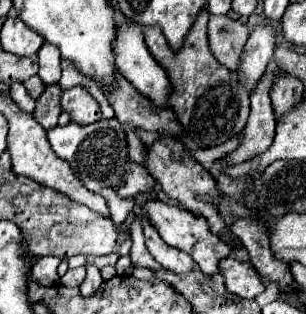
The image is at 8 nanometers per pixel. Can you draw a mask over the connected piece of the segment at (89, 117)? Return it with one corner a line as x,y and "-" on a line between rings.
73,86
61,92
61,112
67,112
71,116
71,122
83,126
101,120
99,104
85,86

